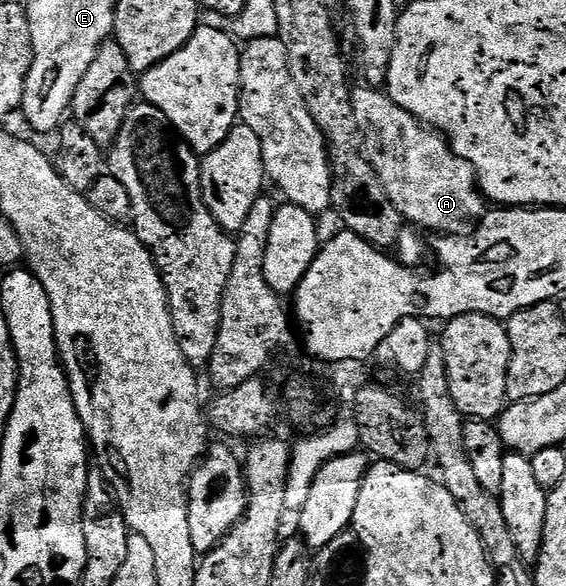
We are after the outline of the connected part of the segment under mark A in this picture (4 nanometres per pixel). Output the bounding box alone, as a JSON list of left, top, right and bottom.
[351,87,487,235]

